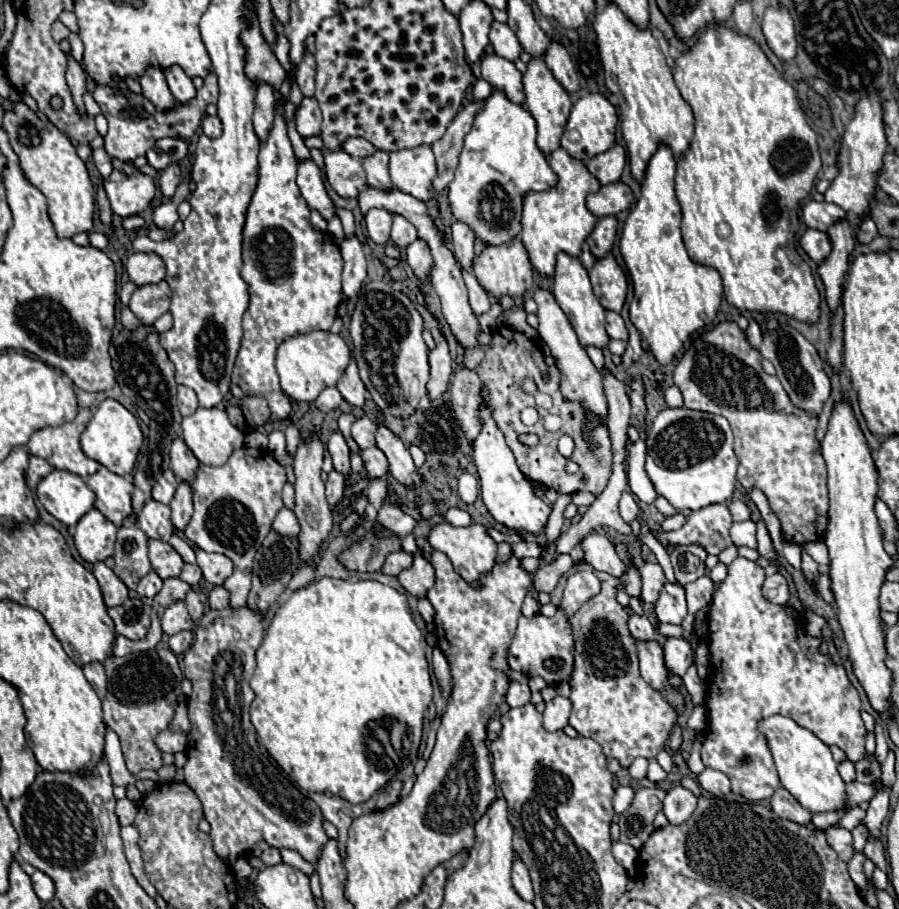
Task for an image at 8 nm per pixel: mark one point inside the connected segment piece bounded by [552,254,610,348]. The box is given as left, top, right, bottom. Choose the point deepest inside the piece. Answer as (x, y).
(572, 290)

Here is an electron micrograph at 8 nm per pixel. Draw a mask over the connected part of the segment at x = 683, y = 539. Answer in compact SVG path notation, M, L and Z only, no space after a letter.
M712 504L698 512L690 512L688 522L676 532L662 532L654 528L650 532L662 546L698 544L708 554L720 554L724 548L732 546L730 526L732 526L732 516L728 512L728 506Z

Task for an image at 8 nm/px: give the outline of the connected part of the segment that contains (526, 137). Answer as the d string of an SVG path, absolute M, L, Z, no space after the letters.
M492 92L464 140L456 178L448 184L448 206L454 220L470 226L484 246L504 244L522 230L524 196L528 192L550 190L556 184L558 176L536 146L536 122L532 114L510 102L502 92Z

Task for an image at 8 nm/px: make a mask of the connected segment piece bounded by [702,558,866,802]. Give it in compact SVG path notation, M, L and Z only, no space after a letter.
M736 558L728 566L728 576L714 592L712 608L708 612L708 650L712 660L712 672L706 678L706 708L708 708L708 730L702 742L702 762L708 768L724 772L732 780L732 790L746 800L760 802L768 800L778 788L780 778L766 744L766 736L758 732L762 718L782 714L792 718L798 726L814 732L826 746L838 746L846 752L850 762L858 762L864 756L866 728L862 722L862 704L856 688L846 676L842 664L834 664L828 654L820 652L824 638L814 638L804 626L798 626L796 618L786 610L768 602L762 596L764 568L746 558Z

